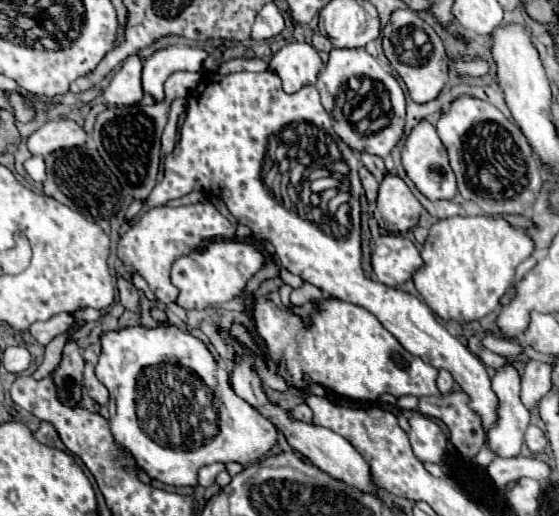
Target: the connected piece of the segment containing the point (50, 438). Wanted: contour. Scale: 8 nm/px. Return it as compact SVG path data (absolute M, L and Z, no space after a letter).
M42 421L40 429L34 433L34 437L36 437L36 441L40 441L40 443L44 443L44 445L50 445L50 447L56 447L56 449L60 449L60 451L68 453L68 449L66 449L66 447L64 447L64 443L60 441L60 437L58 437L56 429L54 429L48 421Z

